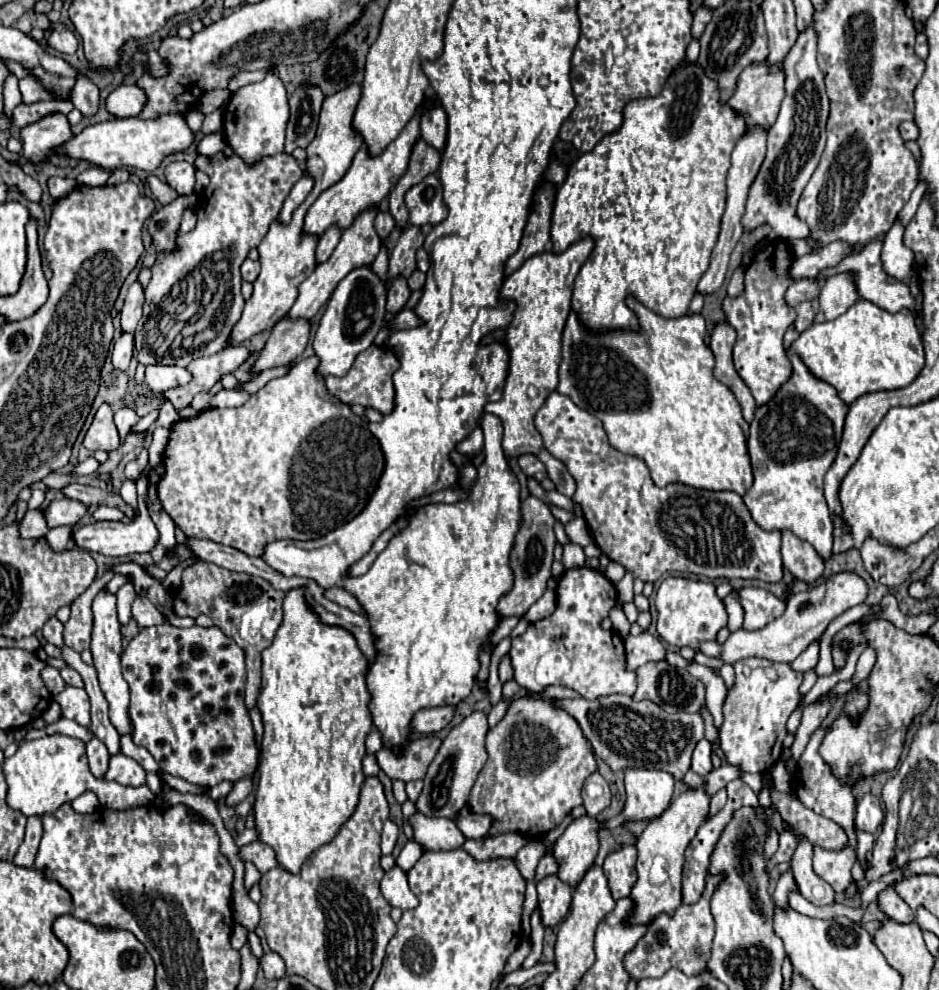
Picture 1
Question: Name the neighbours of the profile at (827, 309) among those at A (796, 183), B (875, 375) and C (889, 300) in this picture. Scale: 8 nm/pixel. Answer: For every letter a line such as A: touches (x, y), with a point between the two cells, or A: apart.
A: apart
B: touches (838, 315)
C: touches (851, 281)

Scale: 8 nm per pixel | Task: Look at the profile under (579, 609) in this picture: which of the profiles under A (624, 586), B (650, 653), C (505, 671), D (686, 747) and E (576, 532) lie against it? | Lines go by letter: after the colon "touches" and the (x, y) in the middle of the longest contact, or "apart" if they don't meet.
A: touches (616, 592)
B: touches (625, 658)
C: touches (511, 664)
D: touches (605, 697)
E: apart

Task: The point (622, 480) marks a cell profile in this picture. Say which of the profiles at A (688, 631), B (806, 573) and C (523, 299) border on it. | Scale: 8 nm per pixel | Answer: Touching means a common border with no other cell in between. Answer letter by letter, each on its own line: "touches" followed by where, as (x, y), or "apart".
A: touches (681, 574)
B: touches (780, 549)
C: touches (534, 418)

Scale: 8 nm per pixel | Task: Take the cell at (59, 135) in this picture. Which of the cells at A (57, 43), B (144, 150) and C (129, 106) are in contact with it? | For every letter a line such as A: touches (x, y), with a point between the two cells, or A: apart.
A: apart
B: touches (64, 143)
C: apart

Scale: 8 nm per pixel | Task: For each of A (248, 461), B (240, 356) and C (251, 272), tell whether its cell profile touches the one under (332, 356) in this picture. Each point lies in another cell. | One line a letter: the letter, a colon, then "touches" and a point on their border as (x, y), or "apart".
A: touches (316, 367)
B: apart
C: apart

